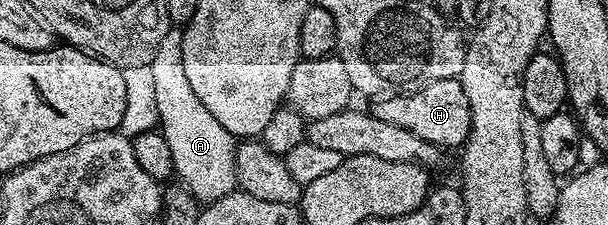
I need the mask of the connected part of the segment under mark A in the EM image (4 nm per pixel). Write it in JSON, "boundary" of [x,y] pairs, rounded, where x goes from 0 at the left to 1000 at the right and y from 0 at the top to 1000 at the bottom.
{"boundary":[[[283,124],[263,178],[253,236],[253,262],[243,298],[247,382],[253,396],[253,489],[260,502],[258,556],[270,622],[276,622],[276,662],[283,676],[286,769],[303,813],[308,844],[326,884],[327,902],[344,907],[362,889],[387,840],[385,600],[336,480],[334,453],[316,409],[309,338],[303,324],[303,213],[299,133]]]}

